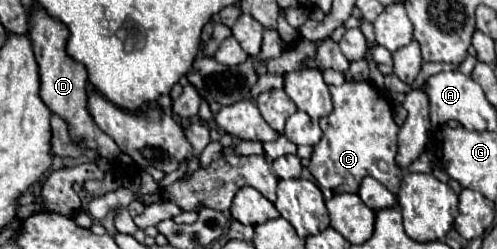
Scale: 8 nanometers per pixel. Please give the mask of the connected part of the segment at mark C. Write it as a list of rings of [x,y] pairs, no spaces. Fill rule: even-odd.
[[[367,80],[345,82],[343,86],[329,86],[333,98],[333,112],[321,118],[323,138],[313,146],[309,172],[321,188],[333,192],[357,192],[365,176],[379,180],[393,194],[399,192],[401,170],[395,164],[397,132],[391,102]]]

